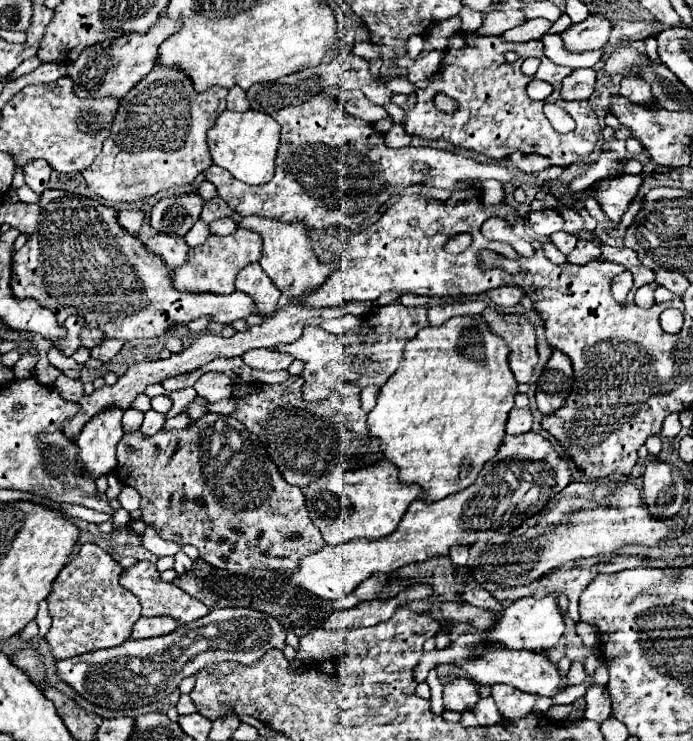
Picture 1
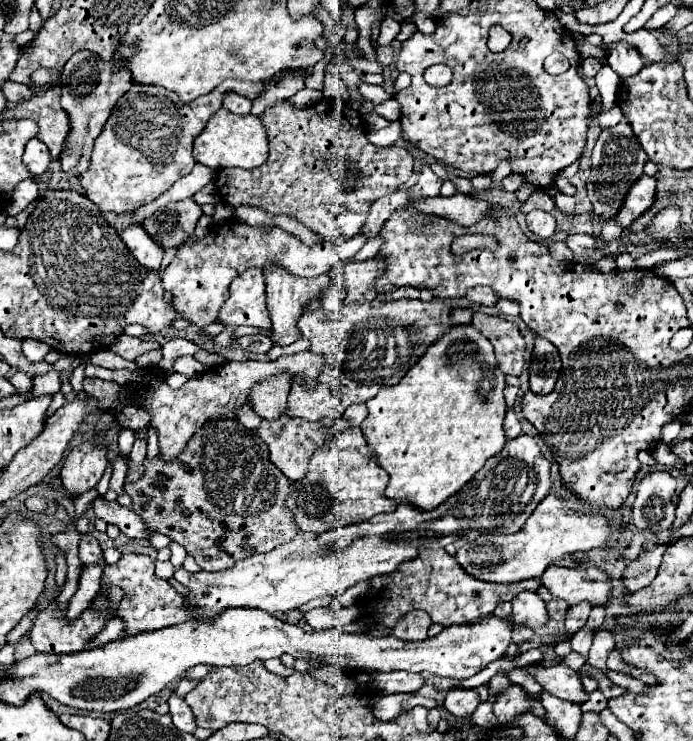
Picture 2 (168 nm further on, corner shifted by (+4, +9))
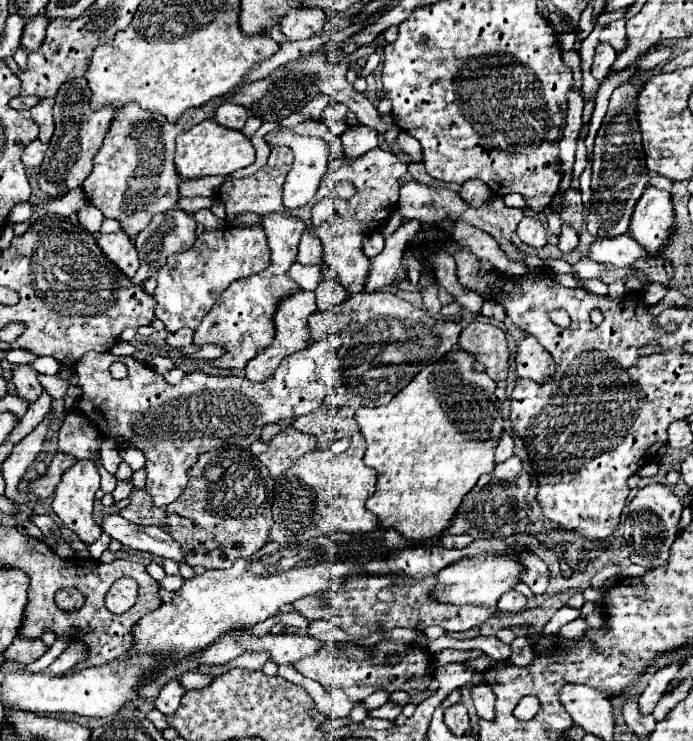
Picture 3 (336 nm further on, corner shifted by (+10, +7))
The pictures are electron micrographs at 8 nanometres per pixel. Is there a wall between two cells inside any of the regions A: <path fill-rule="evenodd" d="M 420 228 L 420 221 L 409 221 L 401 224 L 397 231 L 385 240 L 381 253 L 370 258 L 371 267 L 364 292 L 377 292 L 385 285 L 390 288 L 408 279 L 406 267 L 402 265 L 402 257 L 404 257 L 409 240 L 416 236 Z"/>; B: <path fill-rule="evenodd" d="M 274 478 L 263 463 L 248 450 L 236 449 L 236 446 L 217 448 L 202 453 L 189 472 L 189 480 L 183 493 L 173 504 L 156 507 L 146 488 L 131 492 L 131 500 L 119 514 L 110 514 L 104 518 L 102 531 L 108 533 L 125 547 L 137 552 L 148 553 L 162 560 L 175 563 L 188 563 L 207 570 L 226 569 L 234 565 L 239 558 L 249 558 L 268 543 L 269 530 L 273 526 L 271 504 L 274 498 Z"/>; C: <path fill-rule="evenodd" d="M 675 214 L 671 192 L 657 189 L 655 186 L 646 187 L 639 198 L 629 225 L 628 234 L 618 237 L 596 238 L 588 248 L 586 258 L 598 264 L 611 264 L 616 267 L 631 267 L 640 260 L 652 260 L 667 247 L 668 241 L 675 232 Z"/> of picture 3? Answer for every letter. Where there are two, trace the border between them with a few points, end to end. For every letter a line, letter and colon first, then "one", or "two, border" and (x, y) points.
A: one
B: two, border (118, 514), (136, 524), (157, 525), (162, 528), (180, 545), (186, 562)
C: two, border (628, 234), (640, 244), (652, 255)

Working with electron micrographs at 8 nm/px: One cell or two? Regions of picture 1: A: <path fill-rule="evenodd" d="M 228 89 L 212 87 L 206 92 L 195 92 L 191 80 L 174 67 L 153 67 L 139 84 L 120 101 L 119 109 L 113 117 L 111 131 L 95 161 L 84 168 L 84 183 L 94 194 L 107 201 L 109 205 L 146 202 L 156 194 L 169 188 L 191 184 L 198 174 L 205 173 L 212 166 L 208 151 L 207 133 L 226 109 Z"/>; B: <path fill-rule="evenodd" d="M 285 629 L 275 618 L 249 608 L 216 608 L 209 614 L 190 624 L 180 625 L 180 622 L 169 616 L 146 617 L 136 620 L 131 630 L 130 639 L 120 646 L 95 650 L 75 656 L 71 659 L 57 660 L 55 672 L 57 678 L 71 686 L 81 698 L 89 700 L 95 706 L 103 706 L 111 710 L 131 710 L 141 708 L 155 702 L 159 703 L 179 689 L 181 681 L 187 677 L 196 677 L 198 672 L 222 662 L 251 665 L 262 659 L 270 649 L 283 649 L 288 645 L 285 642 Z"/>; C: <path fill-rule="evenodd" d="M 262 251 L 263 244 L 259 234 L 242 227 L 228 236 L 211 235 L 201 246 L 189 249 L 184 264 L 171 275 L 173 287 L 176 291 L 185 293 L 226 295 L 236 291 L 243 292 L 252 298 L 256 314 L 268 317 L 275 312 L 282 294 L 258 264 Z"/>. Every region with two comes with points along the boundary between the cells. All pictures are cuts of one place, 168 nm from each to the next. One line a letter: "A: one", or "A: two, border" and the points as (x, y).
A: one
B: two, border (180, 625), (168, 633), (143, 639), (130, 639)
C: two, border (257, 263), (248, 263), (235, 276), (234, 287), (236, 290)

